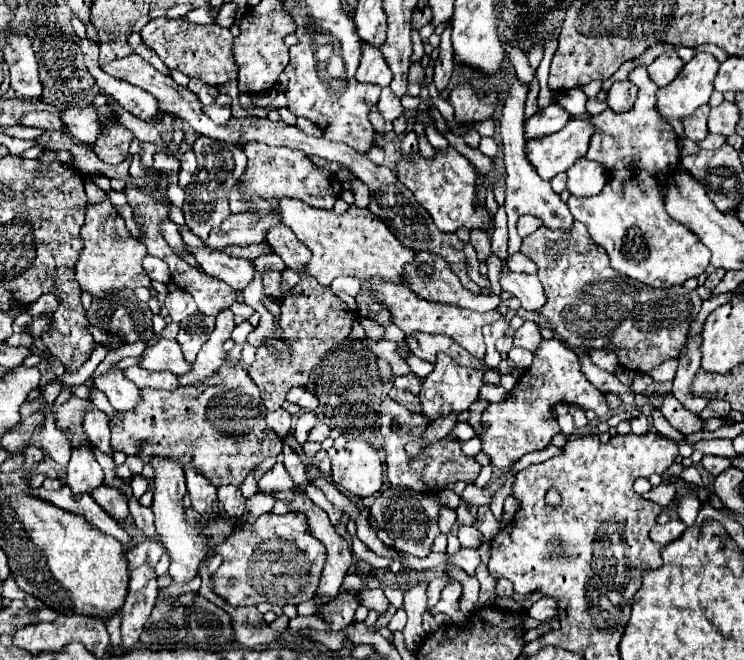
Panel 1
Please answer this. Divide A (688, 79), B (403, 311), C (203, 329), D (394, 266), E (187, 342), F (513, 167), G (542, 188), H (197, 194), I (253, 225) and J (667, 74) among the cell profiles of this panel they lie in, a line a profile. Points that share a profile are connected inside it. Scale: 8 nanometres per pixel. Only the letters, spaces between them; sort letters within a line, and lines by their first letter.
A
B
C E
D
F G
H
I
J

